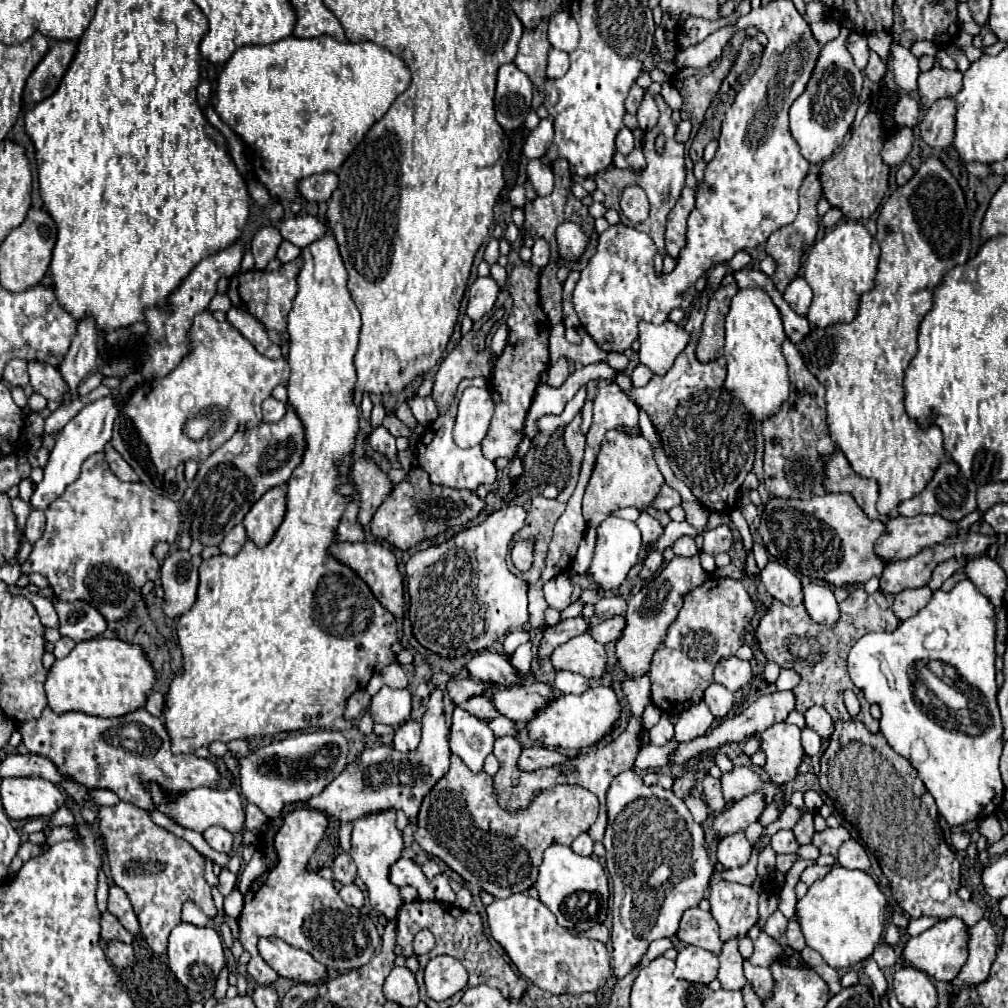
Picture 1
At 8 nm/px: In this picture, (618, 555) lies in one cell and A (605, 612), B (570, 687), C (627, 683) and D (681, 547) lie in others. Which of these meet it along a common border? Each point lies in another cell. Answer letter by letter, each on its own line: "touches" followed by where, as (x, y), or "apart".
A: touches (609, 594)
B: apart
C: apart
D: apart

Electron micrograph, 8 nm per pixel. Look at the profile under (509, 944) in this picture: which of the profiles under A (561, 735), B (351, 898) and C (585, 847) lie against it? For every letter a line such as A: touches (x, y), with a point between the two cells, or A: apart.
A: apart
B: apart
C: apart

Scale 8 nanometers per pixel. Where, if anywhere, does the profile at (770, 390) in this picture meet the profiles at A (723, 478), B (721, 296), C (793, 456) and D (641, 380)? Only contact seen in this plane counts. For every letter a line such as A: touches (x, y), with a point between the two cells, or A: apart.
A: touches (745, 407)
B: touches (724, 322)
C: touches (788, 380)
D: apart

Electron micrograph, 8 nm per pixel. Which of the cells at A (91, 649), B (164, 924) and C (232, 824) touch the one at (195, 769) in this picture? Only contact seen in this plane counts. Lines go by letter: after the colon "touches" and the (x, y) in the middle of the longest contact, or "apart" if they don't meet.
A: touches (92, 715)
B: touches (135, 805)
C: touches (170, 791)

